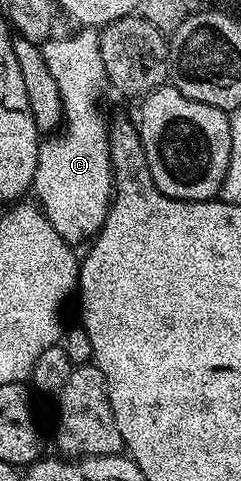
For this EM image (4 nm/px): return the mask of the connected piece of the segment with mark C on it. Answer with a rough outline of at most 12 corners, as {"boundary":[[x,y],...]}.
{"boundary":[[100,31],[42,45],[64,121],[32,191],[69,245],[114,193]]}

